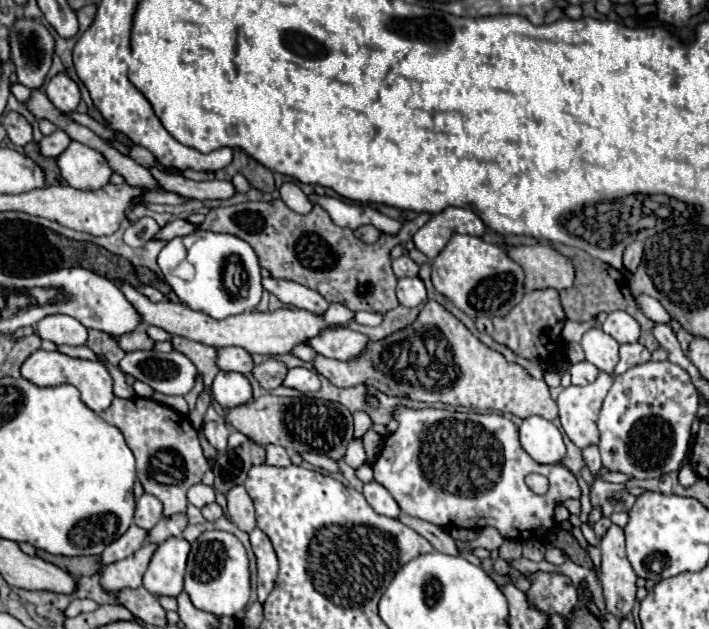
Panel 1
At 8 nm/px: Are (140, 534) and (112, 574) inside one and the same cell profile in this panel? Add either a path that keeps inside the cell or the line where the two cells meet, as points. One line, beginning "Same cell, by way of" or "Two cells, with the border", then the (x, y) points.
Two cells, with the border (104, 566), (131, 556), (148, 541)

